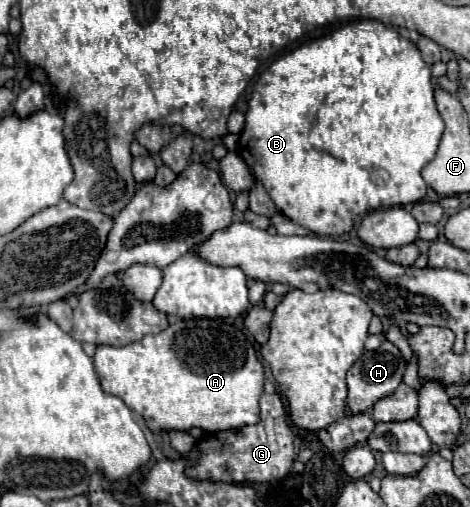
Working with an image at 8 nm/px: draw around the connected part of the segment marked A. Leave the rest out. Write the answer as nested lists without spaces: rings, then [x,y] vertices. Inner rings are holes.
[[[177,319],[161,333],[145,335],[141,341],[125,347],[97,345],[93,365],[103,391],[121,397],[131,411],[143,417],[147,429],[153,433],[189,431],[193,427],[217,433],[259,423],[259,397],[265,381],[263,365],[251,341],[237,327],[221,319]]]

